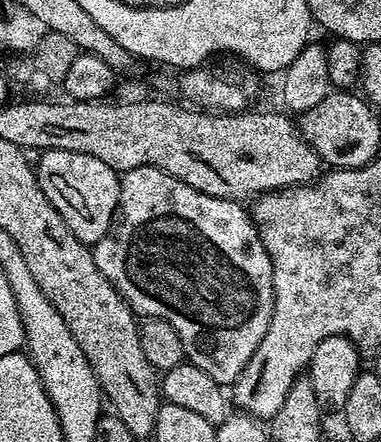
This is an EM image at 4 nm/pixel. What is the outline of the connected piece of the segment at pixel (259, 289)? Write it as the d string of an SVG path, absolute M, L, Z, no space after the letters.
M157 167L130 169L120 175L120 196L112 218L112 227L94 245L98 269L115 285L116 292L126 300L133 312L140 317L161 319L174 325L174 329L182 341L185 360L198 365L198 369L202 369L202 373L210 373L210 377L214 377L214 381L218 381L222 385L235 383L236 378L242 373L246 361L250 361L254 349L258 349L272 320L272 262L262 245L262 237L258 233L255 223L252 222L251 214L245 208L243 211L240 207L243 206L235 199L210 197L174 177L170 177L166 172L158 170Z

